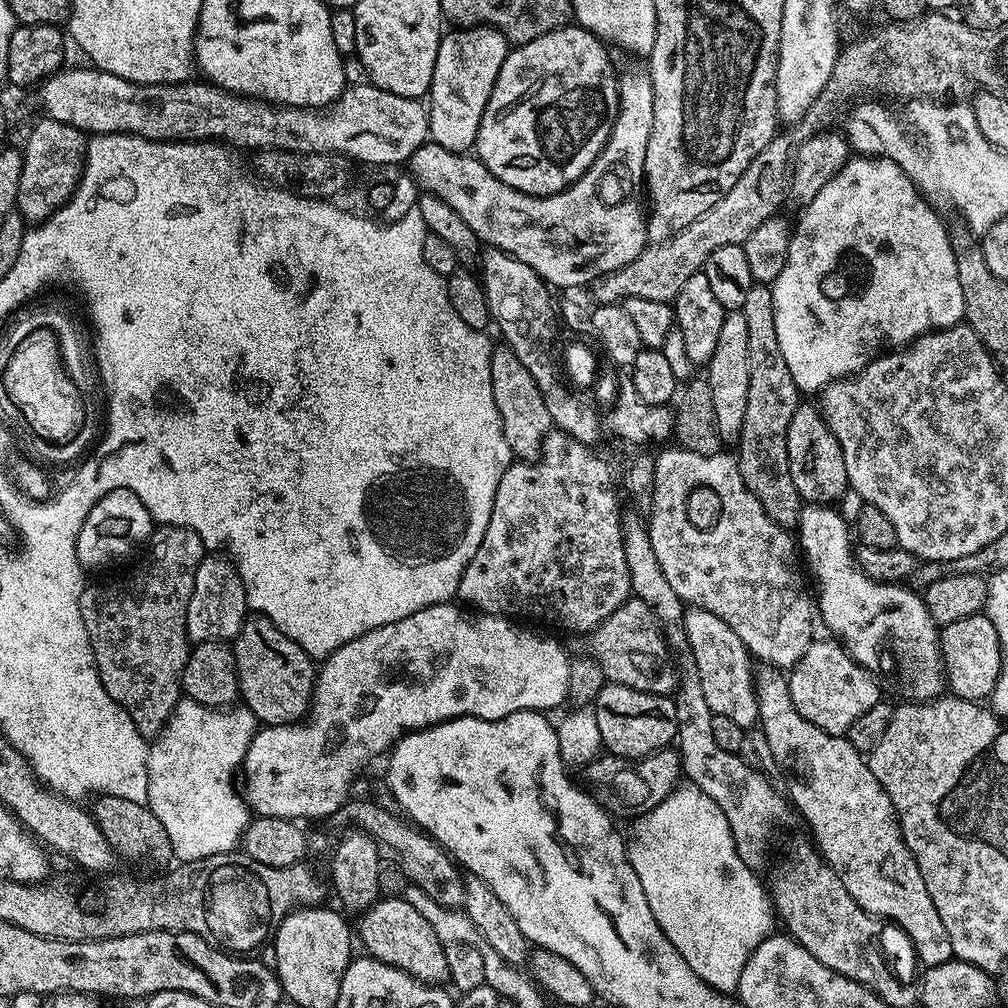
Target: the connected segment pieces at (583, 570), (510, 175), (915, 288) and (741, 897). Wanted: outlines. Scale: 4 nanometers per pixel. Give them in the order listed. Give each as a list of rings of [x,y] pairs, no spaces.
[[[553,430],[548,433],[546,439],[544,439],[544,446],[540,451],[538,459],[531,462],[514,462],[506,470],[506,474],[502,474],[502,482],[498,482],[498,490],[494,494],[494,506],[490,510],[490,522],[486,526],[486,534],[482,534],[482,546],[478,546],[478,550],[474,554],[474,558],[470,558],[470,562],[466,566],[466,570],[462,574],[460,579],[460,591],[458,593],[459,599],[464,599],[465,605],[471,606],[473,609],[479,610],[483,615],[486,616],[503,616],[505,618],[519,618],[521,621],[524,620],[541,620],[544,624],[557,624],[560,628],[569,628],[572,632],[584,632],[587,633],[593,628],[596,628],[601,621],[605,620],[614,614],[614,610],[618,610],[618,606],[622,606],[632,596],[632,583],[630,582],[630,570],[626,566],[626,550],[624,549],[624,530],[622,527],[622,511],[620,512],[620,506],[616,498],[616,486],[618,490],[618,484],[612,481],[612,472],[608,469],[608,464],[600,456],[595,456],[593,449],[589,445],[578,442],[574,438],[570,438],[570,434],[561,432],[559,430]]]
[[[579,26],[559,28],[550,34],[542,34],[542,38],[534,38],[534,42],[526,42],[513,47],[502,62],[502,70],[498,70],[498,78],[494,82],[494,90],[490,94],[490,102],[486,102],[486,110],[482,114],[482,122],[478,126],[478,138],[474,145],[475,155],[506,186],[514,186],[514,190],[525,192],[531,196],[552,196],[555,192],[563,192],[572,183],[580,179],[580,175],[598,158],[604,143],[610,138],[616,115],[620,113],[620,90],[618,72],[612,69],[612,60],[608,57],[609,49],[605,47],[599,36]]]
[[[860,154],[855,158],[848,159],[842,168],[834,174],[834,178],[830,178],[830,182],[826,182],[826,186],[822,186],[822,190],[818,190],[818,194],[814,194],[812,201],[803,205],[801,212],[804,213],[801,214],[800,221],[798,221],[797,224],[794,224],[794,227],[792,228],[792,241],[790,242],[790,250],[788,251],[788,257],[786,258],[786,266],[782,266],[782,274],[778,274],[775,284],[771,285],[772,297],[774,298],[774,326],[778,330],[778,346],[782,346],[782,358],[786,358],[786,366],[790,369],[790,378],[794,378],[794,382],[801,393],[819,393],[829,382],[839,378],[848,378],[853,374],[862,371],[871,360],[875,360],[877,356],[881,355],[882,350],[889,347],[889,345],[887,346],[888,340],[892,343],[892,346],[903,346],[911,343],[917,336],[921,336],[925,332],[938,328],[953,328],[955,324],[959,324],[964,320],[962,286],[958,286],[958,266],[954,262],[954,250],[952,249],[950,238],[948,237],[945,221],[940,221],[939,214],[936,213],[922,197],[920,197],[921,189],[918,187],[917,181],[915,179],[912,181],[912,179],[913,177],[909,175],[909,173],[901,170],[900,166],[895,164],[893,160],[887,160],[879,156],[866,156]]]
[[[677,786],[672,789],[672,793],[662,802],[658,802],[658,806],[654,806],[654,810],[650,810],[644,816],[635,817],[632,828],[632,841],[626,844],[628,850],[628,863],[634,866],[636,871],[636,880],[642,882],[642,894],[644,902],[650,906],[652,911],[652,919],[658,922],[661,932],[666,934],[666,938],[670,938],[670,942],[674,946],[674,950],[678,954],[682,954],[684,966],[697,976],[700,983],[708,985],[709,989],[717,988],[720,992],[729,994],[735,993],[740,986],[742,978],[742,970],[746,970],[746,962],[754,954],[754,950],[758,950],[758,946],[769,936],[773,935],[772,920],[774,921],[774,904],[770,899],[769,893],[760,885],[760,880],[753,869],[746,866],[746,862],[742,862],[742,858],[738,854],[738,850],[734,846],[734,838],[730,830],[730,822],[726,822],[726,814],[722,814],[722,810],[718,806],[718,802],[714,802],[702,790],[693,786]]]

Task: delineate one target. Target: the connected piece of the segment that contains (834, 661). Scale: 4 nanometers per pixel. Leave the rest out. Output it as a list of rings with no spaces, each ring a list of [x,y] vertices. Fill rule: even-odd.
[[[813,639],[806,654],[792,665],[787,673],[790,698],[794,702],[794,710],[798,710],[802,718],[830,734],[842,736],[857,718],[862,718],[862,714],[870,710],[870,706],[881,703],[881,685],[873,673],[853,658],[843,643],[827,639]]]

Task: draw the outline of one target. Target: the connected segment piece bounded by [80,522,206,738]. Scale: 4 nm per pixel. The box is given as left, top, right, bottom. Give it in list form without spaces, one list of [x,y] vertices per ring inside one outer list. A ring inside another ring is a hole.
[[[168,522],[157,527],[150,537],[152,557],[124,584],[124,589],[111,588],[108,584],[89,583],[80,599],[82,622],[92,643],[96,669],[102,678],[102,686],[114,702],[118,702],[132,715],[134,726],[146,738],[160,735],[165,724],[182,699],[180,675],[188,660],[190,641],[186,614],[190,606],[190,594],[194,590],[194,574],[206,555],[203,536],[195,528],[183,528]]]

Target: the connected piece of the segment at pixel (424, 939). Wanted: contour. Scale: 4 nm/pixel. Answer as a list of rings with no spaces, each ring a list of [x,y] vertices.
[[[403,898],[397,900],[381,899],[359,919],[358,940],[365,944],[367,955],[383,964],[394,966],[406,974],[410,974],[421,984],[440,986],[448,980],[448,967],[444,943],[431,929],[422,915],[414,910],[414,906]]]

